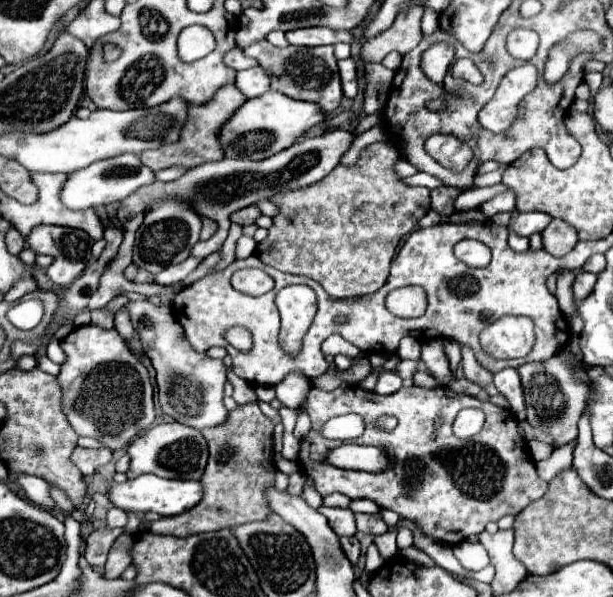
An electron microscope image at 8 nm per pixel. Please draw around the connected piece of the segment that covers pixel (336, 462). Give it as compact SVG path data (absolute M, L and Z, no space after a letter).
M349 443L325 453L325 461L329 465L346 470L379 471L387 465L387 459L383 457L385 453L377 447L361 447Z

